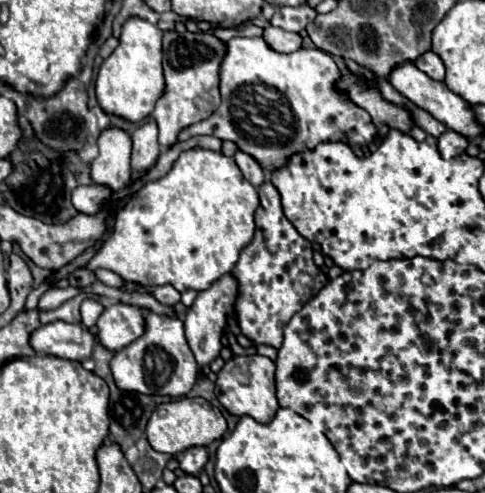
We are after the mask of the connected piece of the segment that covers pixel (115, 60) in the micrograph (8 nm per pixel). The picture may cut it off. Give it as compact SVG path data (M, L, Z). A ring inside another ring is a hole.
M129 18L121 30L119 46L115 52L101 64L99 76L95 82L97 102L103 112L119 116L127 122L141 122L151 116L155 102L165 92L165 80L161 70L161 38L163 32L139 18Z

